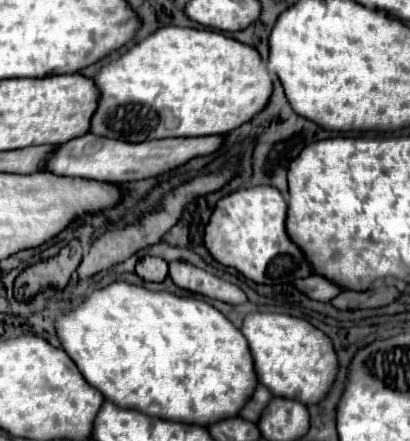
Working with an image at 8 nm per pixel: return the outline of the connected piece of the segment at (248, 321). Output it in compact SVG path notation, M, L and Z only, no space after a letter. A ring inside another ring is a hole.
M249 312L249 314L245 314L239 330L243 332L243 336L249 342L257 380L263 386L267 386L273 396L295 398L303 404L319 402L325 396L325 392L329 390L329 386L333 384L335 374L337 374L337 356L335 356L331 340L321 330L311 326L307 320L293 318L289 314L279 314L279 312Z

